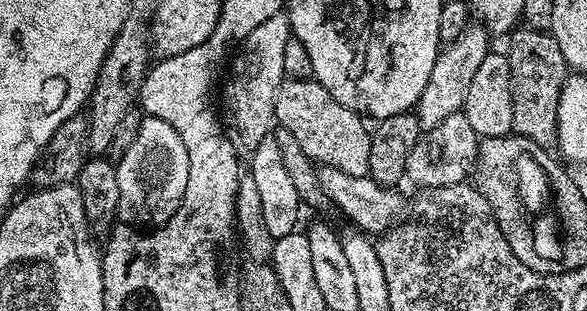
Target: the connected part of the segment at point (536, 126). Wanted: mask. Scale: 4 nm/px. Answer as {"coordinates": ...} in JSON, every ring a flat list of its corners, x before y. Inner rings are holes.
{"coordinates":[[517,28,511,31,512,43,506,47,508,63,510,64,510,92,514,100,514,124,513,131,521,134,523,138,534,140,539,146,551,147,556,140,556,109,560,93,564,87,564,81,569,76,568,65,562,56,562,48,558,48,558,40,552,38,546,30,529,30]]}

